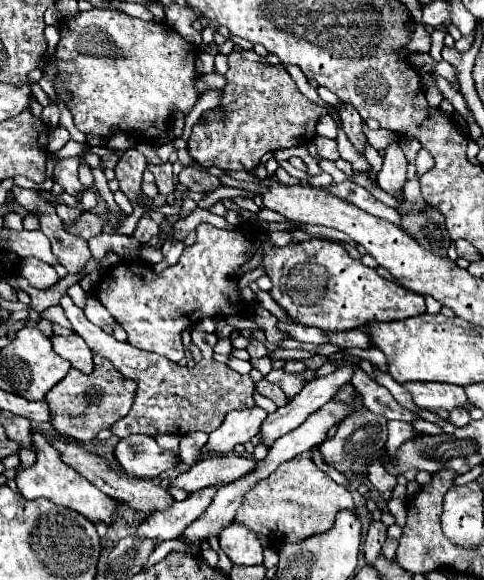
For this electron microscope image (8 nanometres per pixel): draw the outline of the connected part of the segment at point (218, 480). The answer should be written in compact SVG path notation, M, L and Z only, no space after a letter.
M211 454L203 458L197 466L193 466L189 472L179 474L171 486L183 488L185 492L195 492L205 486L225 486L235 480L241 480L243 476L251 474L257 466L257 460L247 454Z

